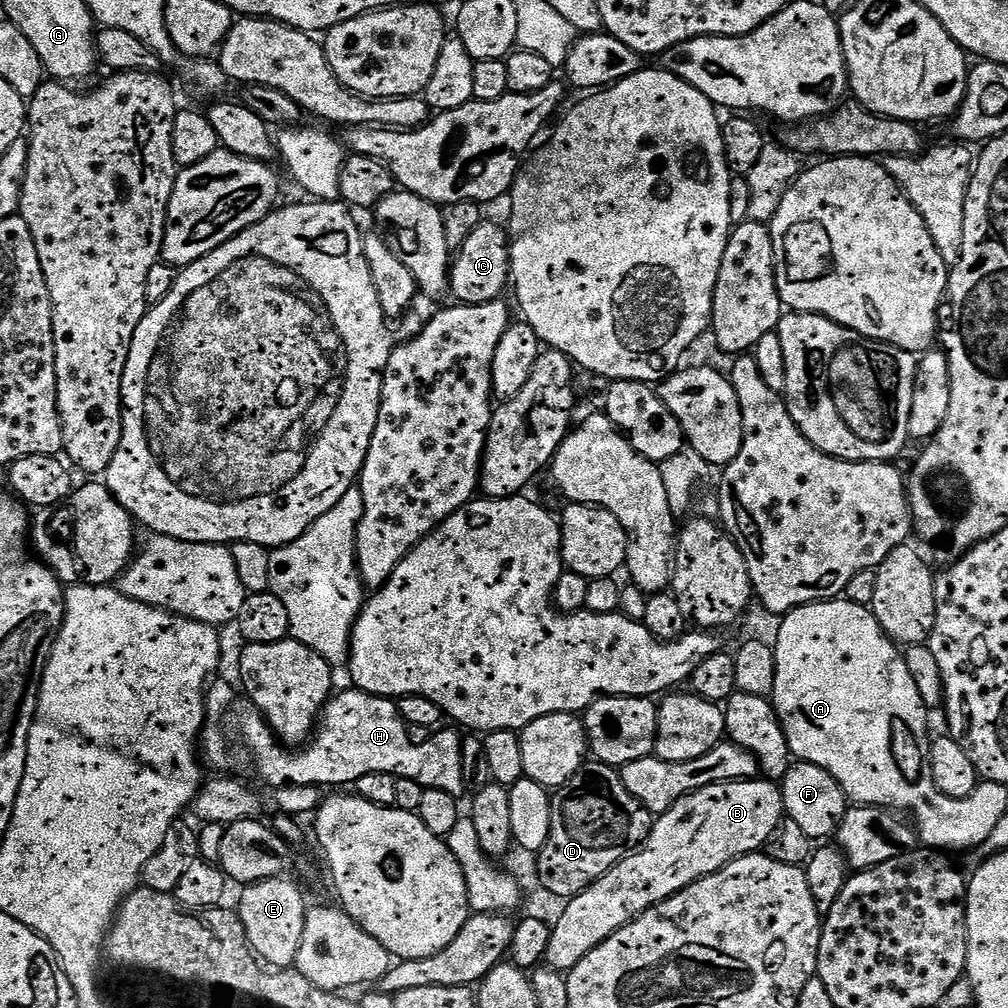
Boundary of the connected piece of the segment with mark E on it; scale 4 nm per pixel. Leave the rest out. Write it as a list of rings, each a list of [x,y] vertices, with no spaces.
[[[281,874],[269,880],[260,880],[256,884],[247,885],[240,896],[240,921],[246,926],[246,938],[252,951],[265,965],[273,969],[291,968],[298,958],[298,946],[302,946],[302,930],[306,926],[308,917],[309,901],[304,901],[304,892],[292,880],[287,880],[287,875]]]

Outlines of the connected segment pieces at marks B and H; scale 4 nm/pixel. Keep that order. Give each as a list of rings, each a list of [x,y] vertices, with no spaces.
[[[767,778],[727,780],[725,784],[711,784],[700,792],[691,792],[670,811],[659,813],[641,847],[635,852],[629,852],[585,892],[580,892],[565,903],[568,905],[552,924],[550,946],[544,955],[547,967],[557,968],[565,974],[571,972],[574,966],[578,966],[578,962],[582,962],[582,958],[586,958],[586,954],[590,954],[590,950],[606,942],[606,938],[610,938],[622,926],[626,926],[655,904],[661,904],[666,898],[678,894],[695,880],[722,870],[731,860],[761,851],[770,834],[774,834],[774,826],[778,826],[782,819],[785,819],[785,814],[780,785]]]
[[[213,679],[207,689],[202,733],[203,759],[206,764],[208,759],[209,766],[217,768],[217,773],[228,774],[235,764],[249,764],[256,771],[257,778],[275,790],[290,784],[352,786],[358,778],[373,772],[411,778],[424,789],[446,790],[446,794],[457,798],[465,795],[460,744],[443,740],[440,734],[433,734],[422,746],[410,742],[408,725],[396,709],[395,699],[359,690],[337,691],[321,712],[314,735],[299,750],[293,750],[277,738],[251,700],[238,692],[236,696],[235,690],[220,679]]]

